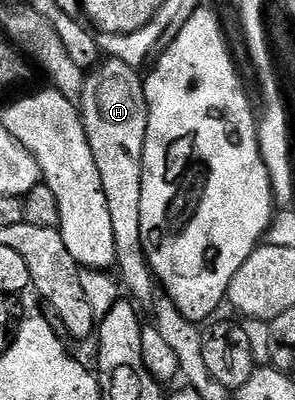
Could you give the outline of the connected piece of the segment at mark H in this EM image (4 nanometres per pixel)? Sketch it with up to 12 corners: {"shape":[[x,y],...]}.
{"shape":[[103,59],[80,109],[112,214],[117,275],[139,305],[156,277],[140,238],[143,73]]}

